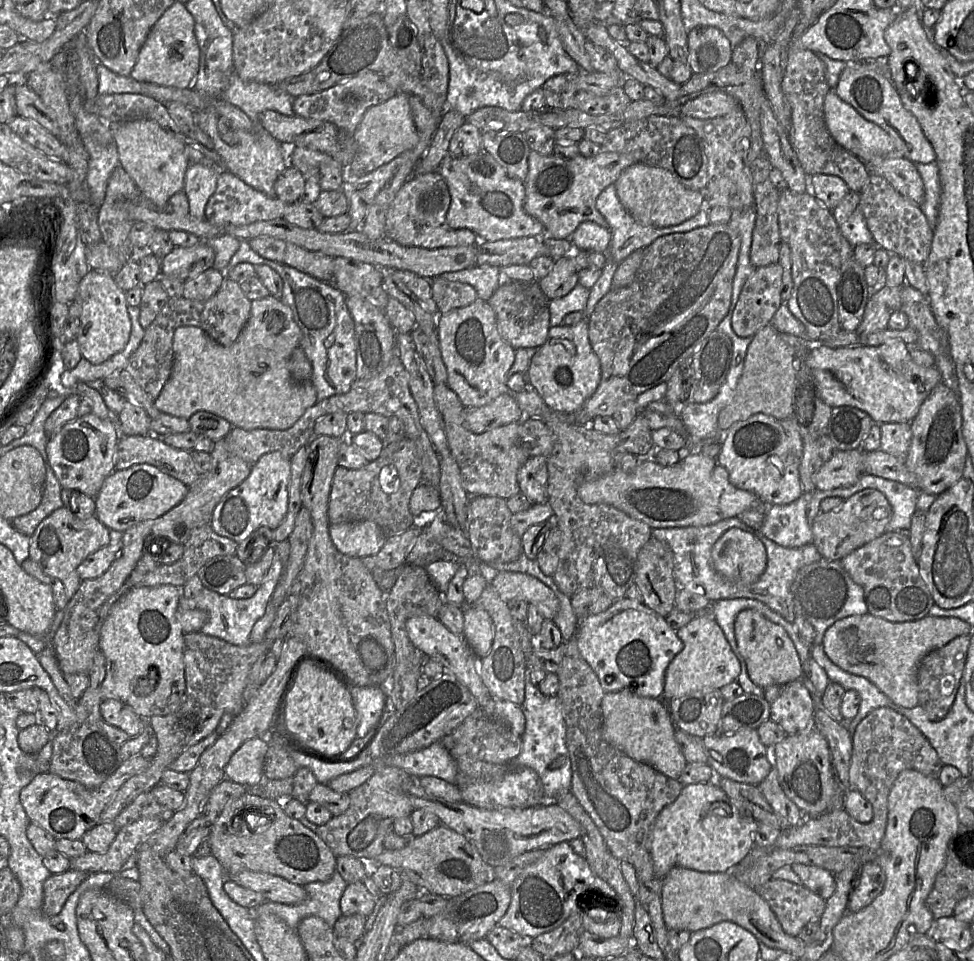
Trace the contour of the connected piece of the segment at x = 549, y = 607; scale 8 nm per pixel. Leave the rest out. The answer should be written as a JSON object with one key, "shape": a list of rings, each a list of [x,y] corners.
{"shape":[[[501,571],[490,585],[504,602],[524,600],[534,604],[545,619],[553,620],[558,612],[559,600],[553,590],[530,574]]]}

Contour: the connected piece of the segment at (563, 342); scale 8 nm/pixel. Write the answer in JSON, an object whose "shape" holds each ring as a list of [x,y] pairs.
{"shape":[[[583,319],[573,326],[550,327],[546,342],[539,348],[532,357],[528,376],[530,384],[540,395],[544,403],[555,412],[573,414],[578,412],[586,401],[595,393],[601,380],[601,364],[598,356],[592,349],[589,340],[589,319]]]}

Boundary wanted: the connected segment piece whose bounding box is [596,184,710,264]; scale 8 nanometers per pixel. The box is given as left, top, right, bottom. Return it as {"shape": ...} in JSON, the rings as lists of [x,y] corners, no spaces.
{"shape":[[[614,184],[609,185],[600,193],[596,200],[596,207],[608,222],[609,230],[612,236],[610,246],[606,251],[606,255],[611,257],[619,264],[624,261],[632,252],[644,249],[660,236],[672,233],[688,232],[699,227],[707,226],[710,223],[707,212],[708,208],[704,207],[694,217],[675,226],[658,228],[642,225],[638,223],[622,206],[620,200],[618,199]]]}

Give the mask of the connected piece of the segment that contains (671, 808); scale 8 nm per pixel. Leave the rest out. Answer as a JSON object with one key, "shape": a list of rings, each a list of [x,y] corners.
{"shape":[[[710,781],[685,786],[679,797],[659,813],[653,824],[649,841],[655,877],[662,879],[677,866],[700,872],[731,872],[733,867],[755,847],[758,822],[752,816],[742,816],[740,810],[731,803],[718,784]]]}

